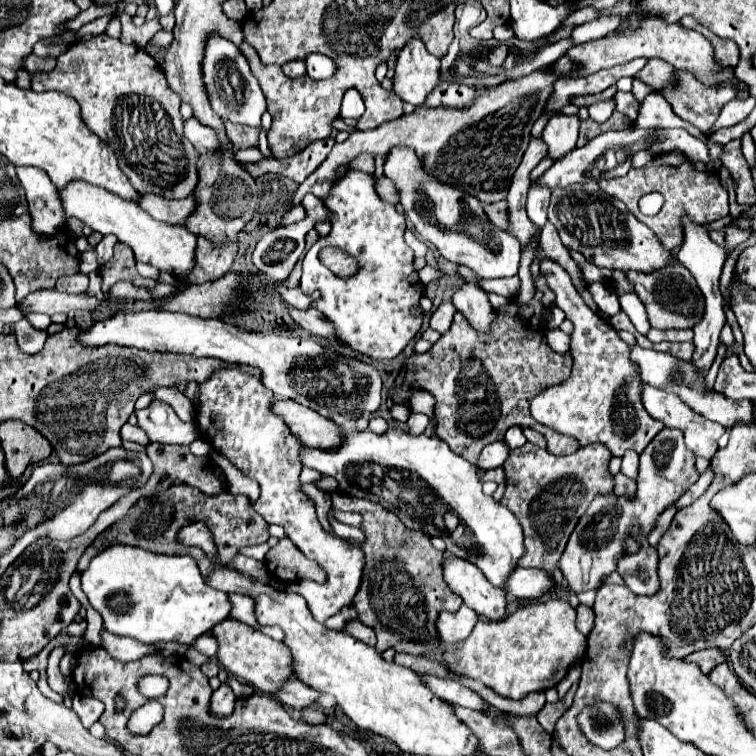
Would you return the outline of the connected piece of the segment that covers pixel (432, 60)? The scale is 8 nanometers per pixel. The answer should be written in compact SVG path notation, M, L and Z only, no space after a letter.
M411 40L399 54L397 58L397 68L393 76L393 90L395 94L409 102L409 104L423 104L427 94L439 84L439 58L431 56L421 40Z

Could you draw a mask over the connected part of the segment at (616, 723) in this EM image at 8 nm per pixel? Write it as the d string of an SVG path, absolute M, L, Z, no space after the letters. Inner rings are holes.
M595 702L583 708L577 716L577 722L585 738L603 750L617 748L625 740L625 728L621 716L607 702Z

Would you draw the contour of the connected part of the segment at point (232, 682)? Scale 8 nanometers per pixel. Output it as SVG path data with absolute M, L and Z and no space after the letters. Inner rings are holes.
M231 678L227 681L228 685L233 690L236 697L247 697L253 694L255 691L254 689L247 684L242 684L235 678Z

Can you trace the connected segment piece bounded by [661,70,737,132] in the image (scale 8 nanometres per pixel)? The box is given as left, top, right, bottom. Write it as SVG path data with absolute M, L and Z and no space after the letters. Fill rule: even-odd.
M675 70L675 88L665 88L661 94L679 118L699 126L701 132L707 132L721 108L737 96L737 88L735 84L719 84L711 88L699 84L691 72Z

